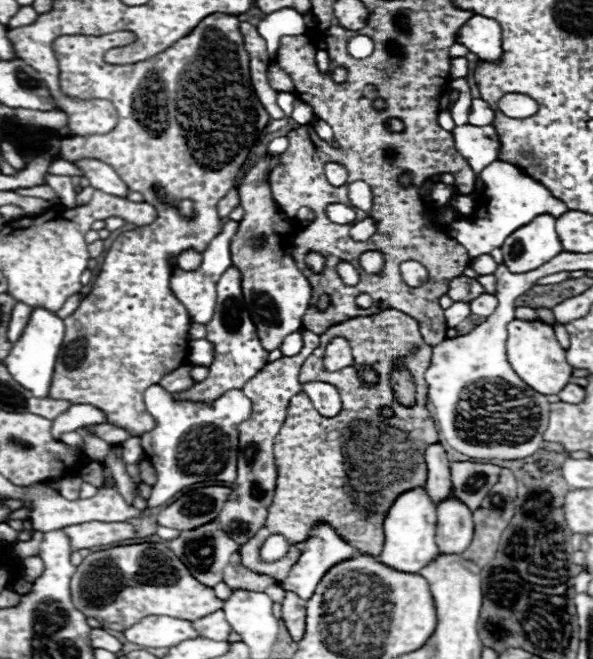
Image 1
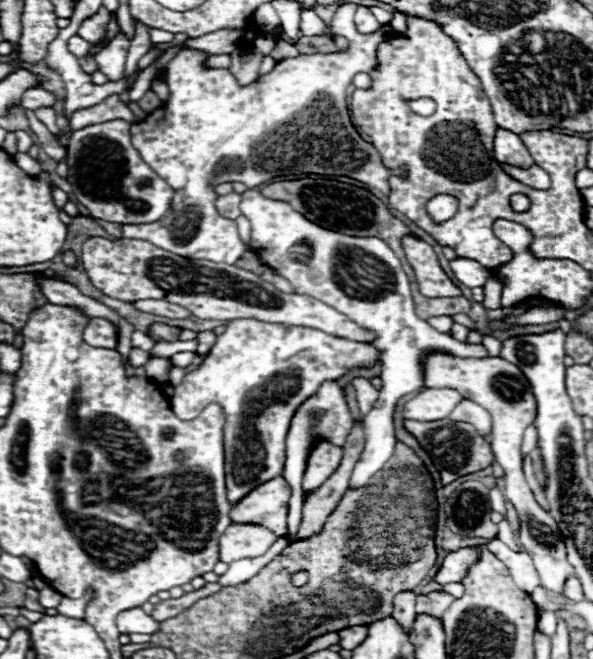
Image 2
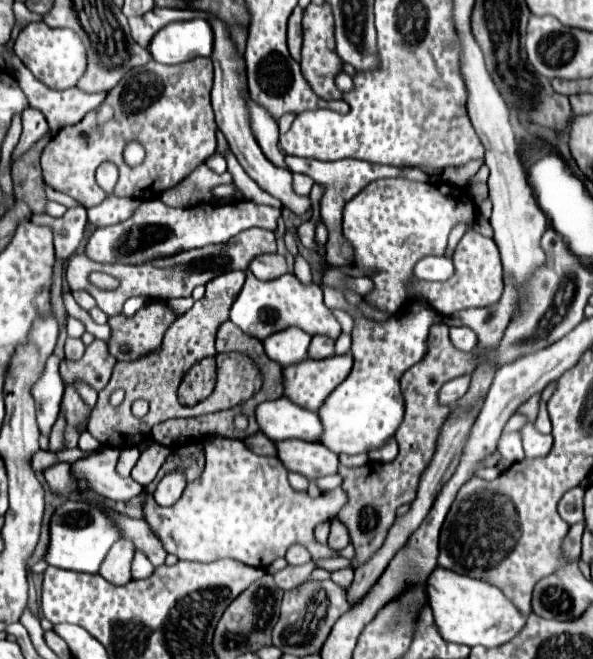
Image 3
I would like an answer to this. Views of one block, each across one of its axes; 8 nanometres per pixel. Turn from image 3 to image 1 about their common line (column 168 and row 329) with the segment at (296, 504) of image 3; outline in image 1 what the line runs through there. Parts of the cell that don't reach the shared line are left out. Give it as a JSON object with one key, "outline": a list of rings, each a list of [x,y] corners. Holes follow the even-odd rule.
{"outline":[[[514,318],[506,326],[508,338],[506,338],[506,350],[508,350],[508,362],[514,368],[514,372],[536,392],[550,396],[558,394],[572,378],[572,368],[566,362],[564,348],[556,340],[554,328],[542,322],[528,322]]]}

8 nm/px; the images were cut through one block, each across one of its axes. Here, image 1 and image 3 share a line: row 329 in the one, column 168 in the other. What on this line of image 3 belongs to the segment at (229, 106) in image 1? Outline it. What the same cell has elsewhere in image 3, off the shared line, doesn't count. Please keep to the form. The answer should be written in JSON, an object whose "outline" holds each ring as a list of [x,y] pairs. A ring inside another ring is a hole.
{"outline":[[[194,58],[186,64],[176,64],[176,66],[152,62],[142,68],[136,68],[134,72],[128,72],[106,94],[106,100],[94,112],[88,112],[88,116],[82,118],[78,124],[62,128],[60,134],[48,142],[42,154],[44,182],[50,188],[76,198],[86,208],[92,208],[92,206],[102,204],[106,198],[106,192],[96,184],[96,178],[94,178],[96,168],[102,162],[114,162],[120,170],[120,178],[112,192],[114,196],[126,196],[126,198],[136,198],[136,200],[158,198],[160,192],[180,184],[200,164],[204,164],[208,156],[216,152],[216,146],[218,146],[216,144],[216,122],[214,122],[214,112],[208,100],[210,90],[212,90],[212,60],[210,58]],[[130,140],[138,140],[146,150],[144,162],[136,168],[130,168],[122,160],[122,150]]]}

